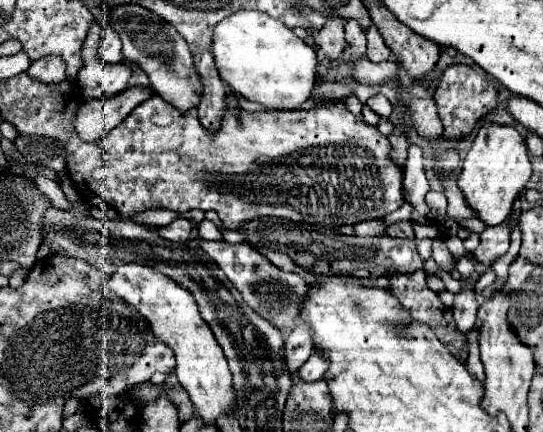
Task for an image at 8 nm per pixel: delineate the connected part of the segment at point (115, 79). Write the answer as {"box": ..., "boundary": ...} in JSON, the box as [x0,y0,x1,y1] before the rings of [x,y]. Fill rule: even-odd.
{"box":[77,23,131,99],"boundary":[[[95,23],[93,27],[89,27],[89,35],[82,46],[81,54],[85,66],[77,75],[83,93],[93,99],[109,97],[123,91],[131,77],[131,69],[125,63],[103,65],[99,57],[95,57],[99,51],[99,41],[101,41],[101,27]]]}

